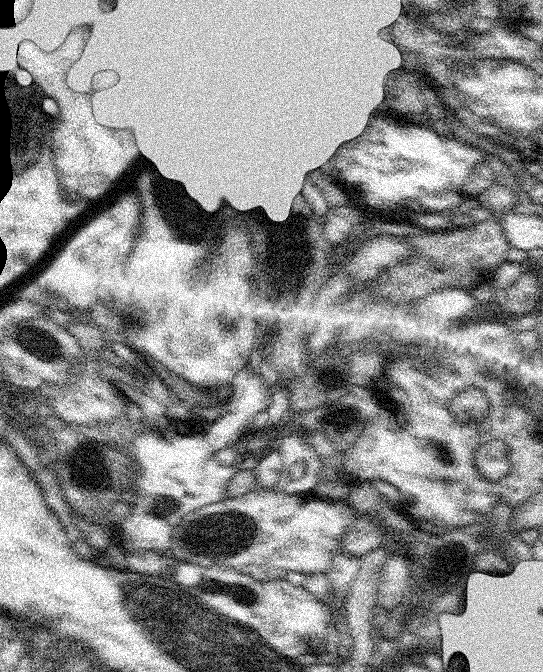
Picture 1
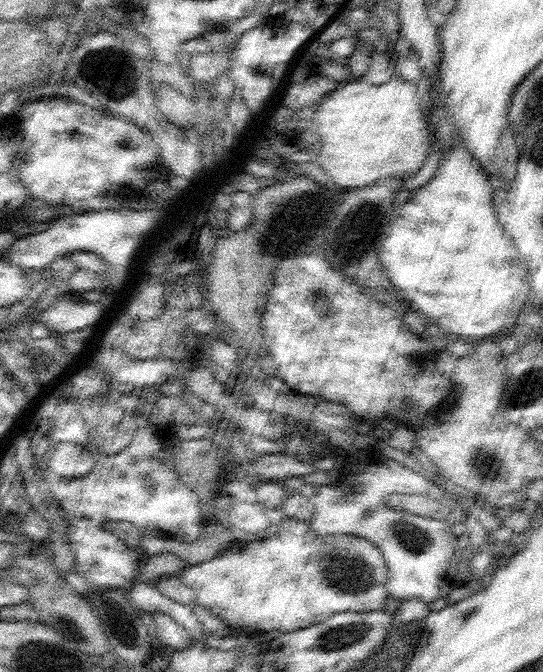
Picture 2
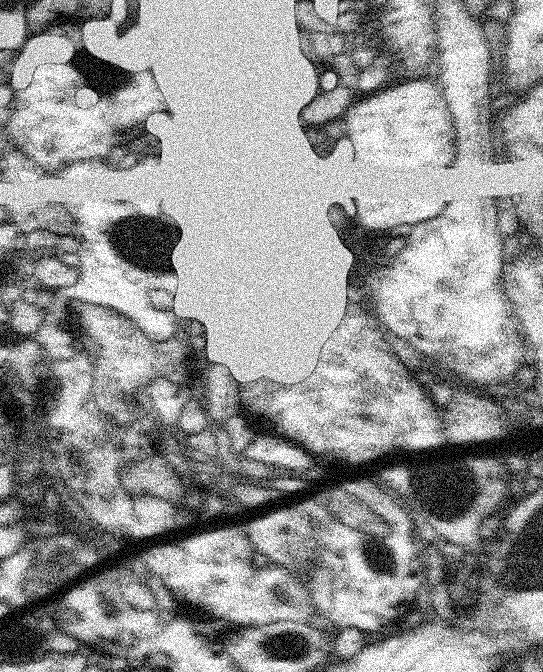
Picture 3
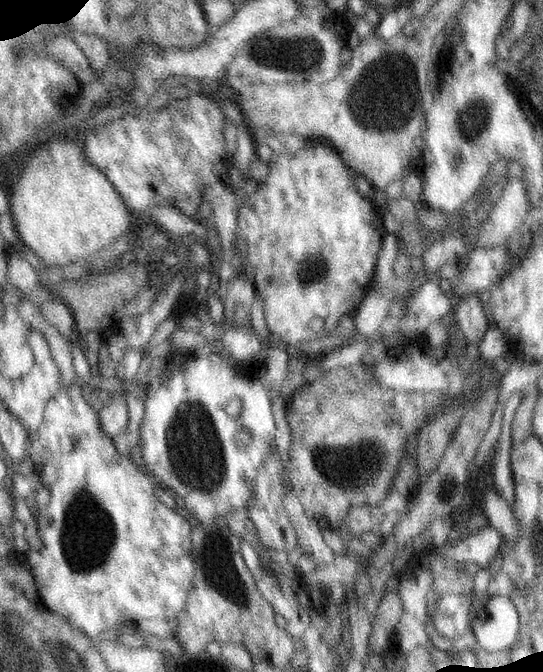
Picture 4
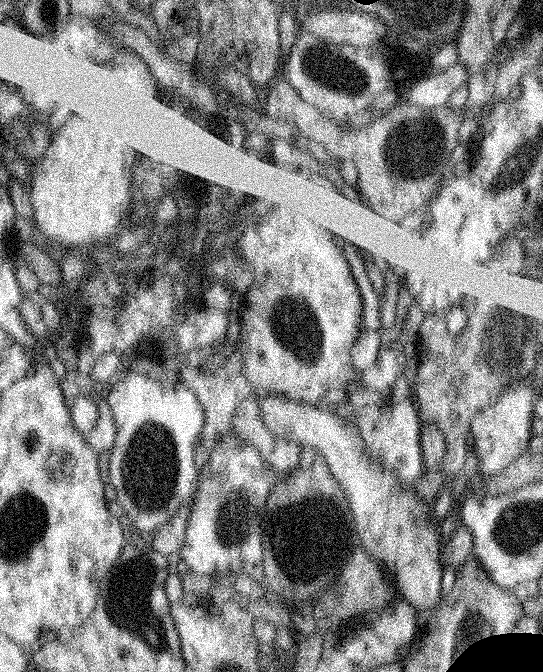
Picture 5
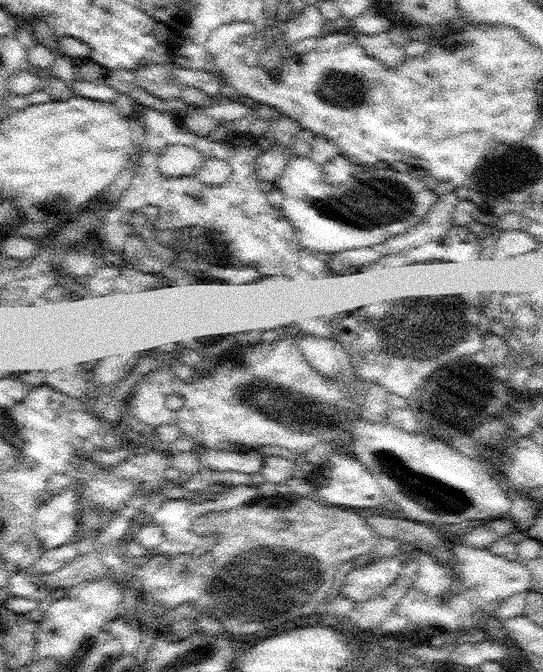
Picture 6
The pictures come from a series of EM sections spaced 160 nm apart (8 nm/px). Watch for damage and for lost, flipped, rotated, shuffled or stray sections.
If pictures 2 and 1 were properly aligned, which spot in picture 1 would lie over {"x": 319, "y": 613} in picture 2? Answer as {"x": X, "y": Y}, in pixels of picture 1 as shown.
{"x": 252, "y": 569}

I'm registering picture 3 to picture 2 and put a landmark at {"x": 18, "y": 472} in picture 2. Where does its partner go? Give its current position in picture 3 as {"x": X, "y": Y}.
{"x": 25, "y": 448}

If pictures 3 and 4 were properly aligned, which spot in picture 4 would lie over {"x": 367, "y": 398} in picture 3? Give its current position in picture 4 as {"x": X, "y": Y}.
{"x": 302, "y": 210}

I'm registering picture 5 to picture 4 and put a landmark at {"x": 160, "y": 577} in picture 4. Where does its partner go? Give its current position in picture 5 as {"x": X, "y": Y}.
{"x": 71, "y": 593}

